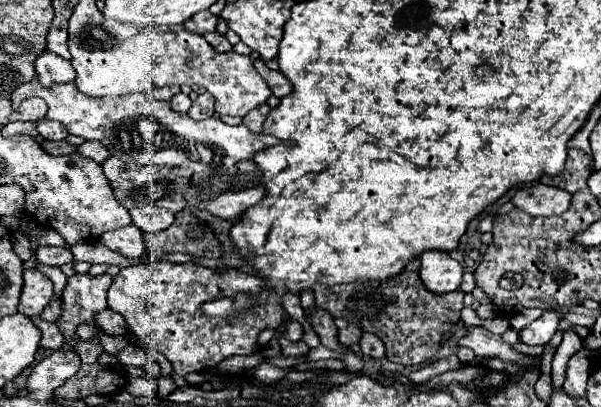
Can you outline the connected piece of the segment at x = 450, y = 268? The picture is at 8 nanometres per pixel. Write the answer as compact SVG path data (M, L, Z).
M424 251L418 273L426 289L436 293L450 293L462 281L462 265L444 251Z

